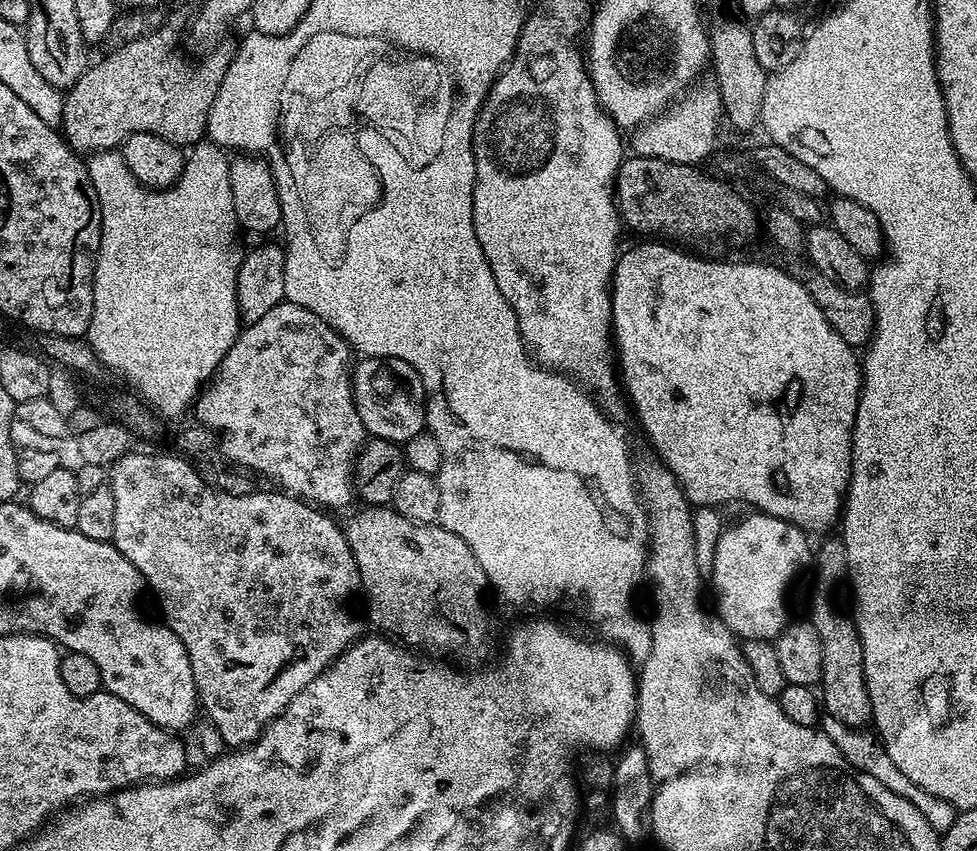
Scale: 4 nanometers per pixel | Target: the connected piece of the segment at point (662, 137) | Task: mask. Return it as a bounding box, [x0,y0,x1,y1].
[631,90,722,165]

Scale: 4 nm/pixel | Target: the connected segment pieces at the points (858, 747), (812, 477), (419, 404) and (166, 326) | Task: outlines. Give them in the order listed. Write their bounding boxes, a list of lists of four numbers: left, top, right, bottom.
[[822,715,958,834],[612,242,862,534],[352,356,425,446],[86,142,242,416]]

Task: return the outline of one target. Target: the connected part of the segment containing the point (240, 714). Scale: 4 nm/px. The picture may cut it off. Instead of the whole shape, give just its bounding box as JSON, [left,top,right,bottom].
[106,450,362,750]

